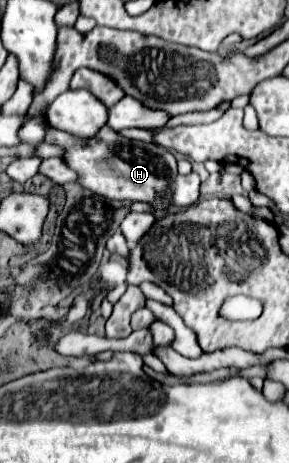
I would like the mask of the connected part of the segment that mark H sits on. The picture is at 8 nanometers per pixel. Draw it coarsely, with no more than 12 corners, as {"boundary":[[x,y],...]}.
{"boundary":[[45,125],[77,183],[107,199],[153,203],[177,175],[155,143],[105,125],[91,139]]}

